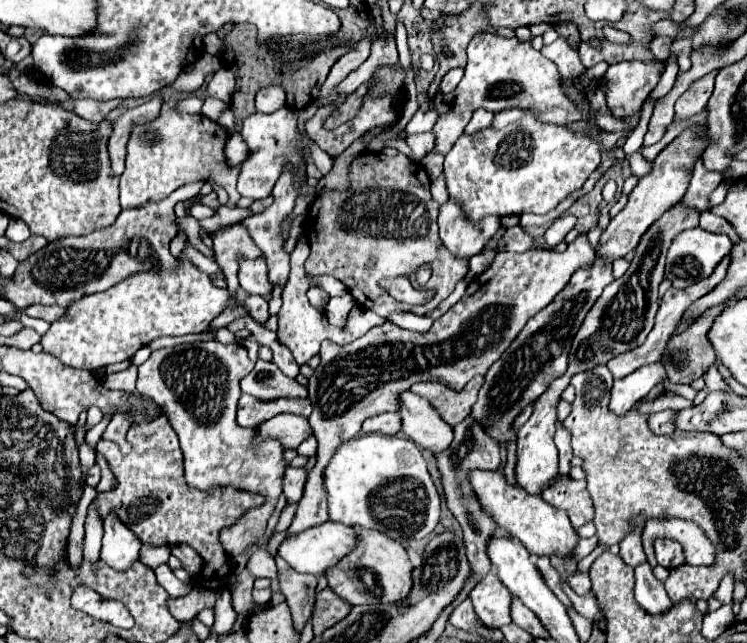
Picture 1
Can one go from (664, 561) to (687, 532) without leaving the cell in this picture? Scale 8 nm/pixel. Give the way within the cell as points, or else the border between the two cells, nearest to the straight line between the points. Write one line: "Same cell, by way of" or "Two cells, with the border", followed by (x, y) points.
Two cells, with the border (658, 564), (657, 557), (655, 557), (655, 547), (653, 543), (657, 539), (667, 538), (672, 539), (673, 541), (678, 541), (682, 545), (685, 565)

